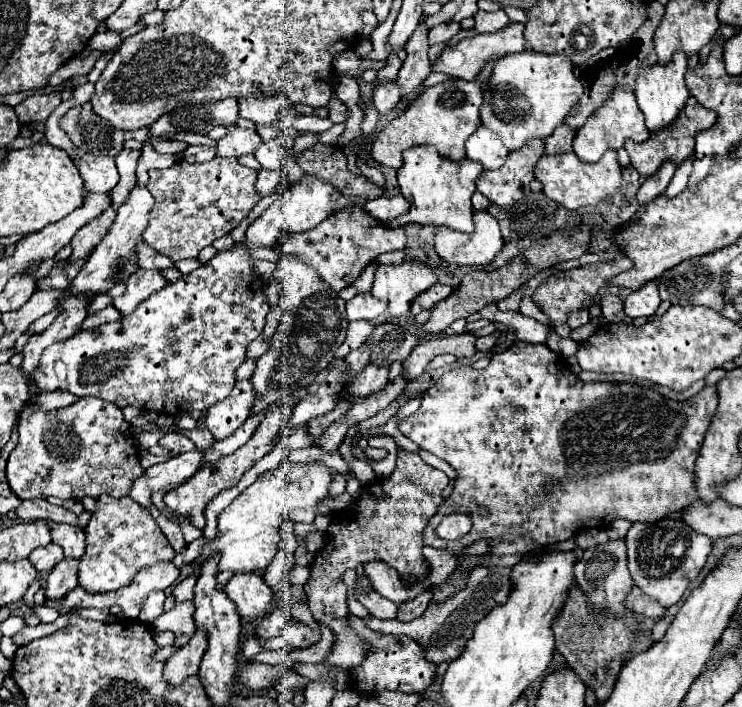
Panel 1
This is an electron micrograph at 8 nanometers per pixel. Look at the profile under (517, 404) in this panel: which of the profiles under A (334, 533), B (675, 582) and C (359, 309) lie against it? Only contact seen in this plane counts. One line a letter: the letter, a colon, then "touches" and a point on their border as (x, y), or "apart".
A: touches (429, 521)
B: touches (655, 520)
C: apart

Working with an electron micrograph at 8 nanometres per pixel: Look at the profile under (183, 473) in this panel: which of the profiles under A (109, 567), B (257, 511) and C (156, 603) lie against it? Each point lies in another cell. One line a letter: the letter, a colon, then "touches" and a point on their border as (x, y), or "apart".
A: touches (137, 502)
B: apart
C: apart

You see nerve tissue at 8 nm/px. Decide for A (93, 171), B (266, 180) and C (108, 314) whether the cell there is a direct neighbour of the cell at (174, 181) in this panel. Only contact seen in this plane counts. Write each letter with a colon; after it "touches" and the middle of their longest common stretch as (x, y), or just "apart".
A: apart
B: touches (255, 186)
C: apart

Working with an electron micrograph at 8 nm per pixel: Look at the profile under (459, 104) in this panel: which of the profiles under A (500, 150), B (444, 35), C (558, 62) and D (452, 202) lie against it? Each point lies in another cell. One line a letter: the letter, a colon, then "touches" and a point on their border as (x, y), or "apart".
A: touches (468, 139)
B: apart
C: touches (482, 95)
D: touches (434, 150)

